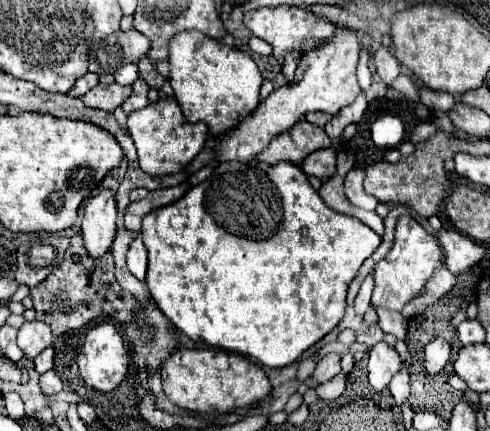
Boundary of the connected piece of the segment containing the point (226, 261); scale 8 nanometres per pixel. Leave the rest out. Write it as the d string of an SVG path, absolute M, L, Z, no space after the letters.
M254 160L250 164L242 164L242 162L220 164L218 168L214 168L210 178L206 178L198 186L192 186L180 200L152 210L148 216L142 218L142 240L148 250L146 284L150 288L154 302L162 310L162 314L166 314L166 318L178 330L182 330L186 336L190 336L192 340L204 340L206 344L212 344L212 346L222 346L226 350L254 356L258 362L262 362L264 366L270 366L270 368L282 368L282 366L292 364L306 348L310 348L314 342L318 342L324 334L328 334L342 320L344 310L346 310L348 284L354 280L362 262L382 242L382 238L372 228L362 224L358 218L330 210L324 204L324 200L320 198L320 194L310 186L310 182L300 166L296 166L292 162L280 162L276 166L270 166L270 164L262 164L258 160Z

